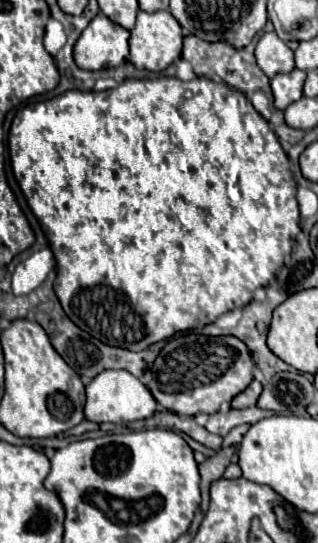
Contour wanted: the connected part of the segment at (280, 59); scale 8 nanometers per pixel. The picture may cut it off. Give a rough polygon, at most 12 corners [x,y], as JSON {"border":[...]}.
{"border":[[266,32],[256,64],[268,76],[294,70],[294,52]]}

